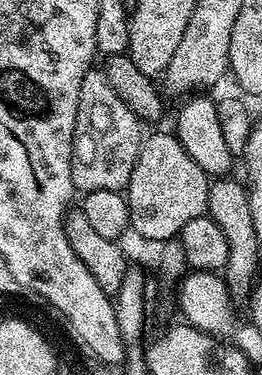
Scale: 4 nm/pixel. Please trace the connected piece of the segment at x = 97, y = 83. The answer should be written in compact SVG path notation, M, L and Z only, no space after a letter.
M103 70L87 73L79 86L79 106L73 131L71 178L74 189L81 194L91 190L124 190L139 158L143 139L141 128L142 121L125 105L123 98L111 90L107 74Z

